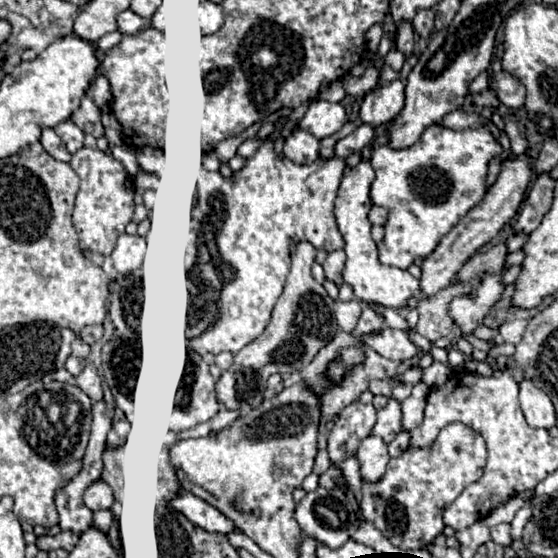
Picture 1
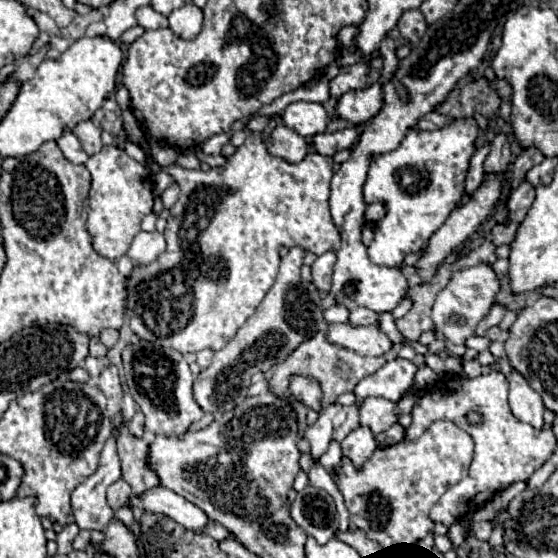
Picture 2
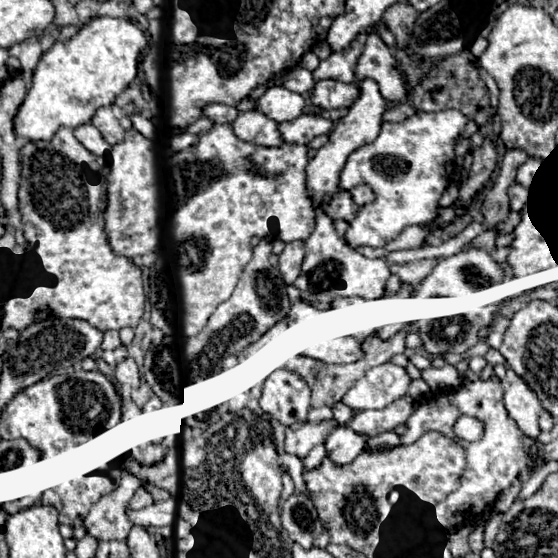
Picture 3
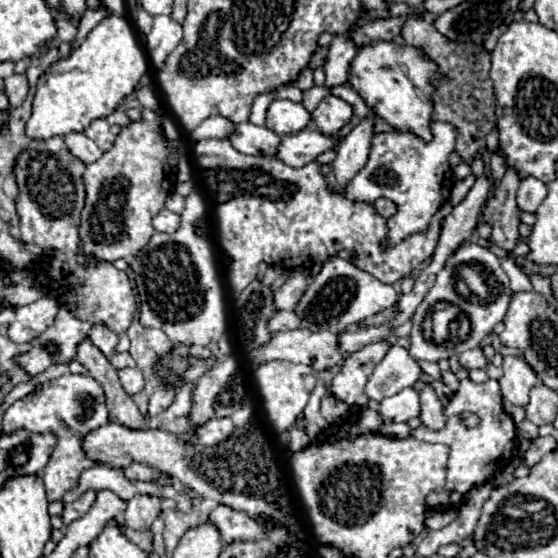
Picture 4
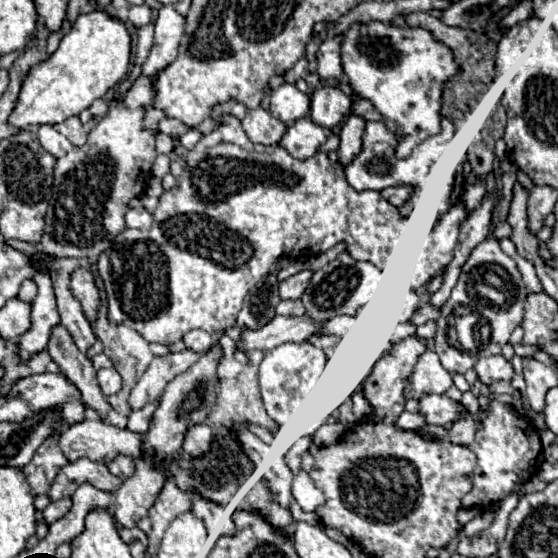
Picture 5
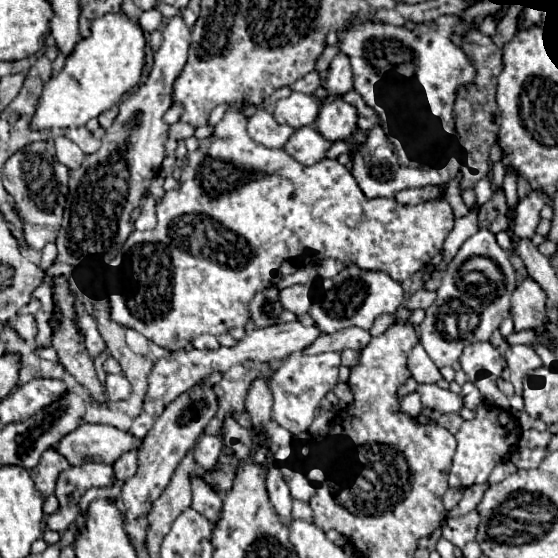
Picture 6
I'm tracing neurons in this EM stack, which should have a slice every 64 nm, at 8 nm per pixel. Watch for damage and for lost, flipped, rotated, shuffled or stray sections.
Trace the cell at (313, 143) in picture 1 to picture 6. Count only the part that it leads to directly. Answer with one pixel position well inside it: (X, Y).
(263, 129)

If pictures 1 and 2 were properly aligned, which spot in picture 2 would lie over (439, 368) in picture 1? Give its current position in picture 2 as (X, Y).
(426, 368)

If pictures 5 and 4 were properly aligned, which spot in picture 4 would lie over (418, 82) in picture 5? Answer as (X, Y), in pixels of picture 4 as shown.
(418, 91)

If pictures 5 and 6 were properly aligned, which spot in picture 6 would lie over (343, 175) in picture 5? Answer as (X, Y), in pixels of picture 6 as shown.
(352, 181)

